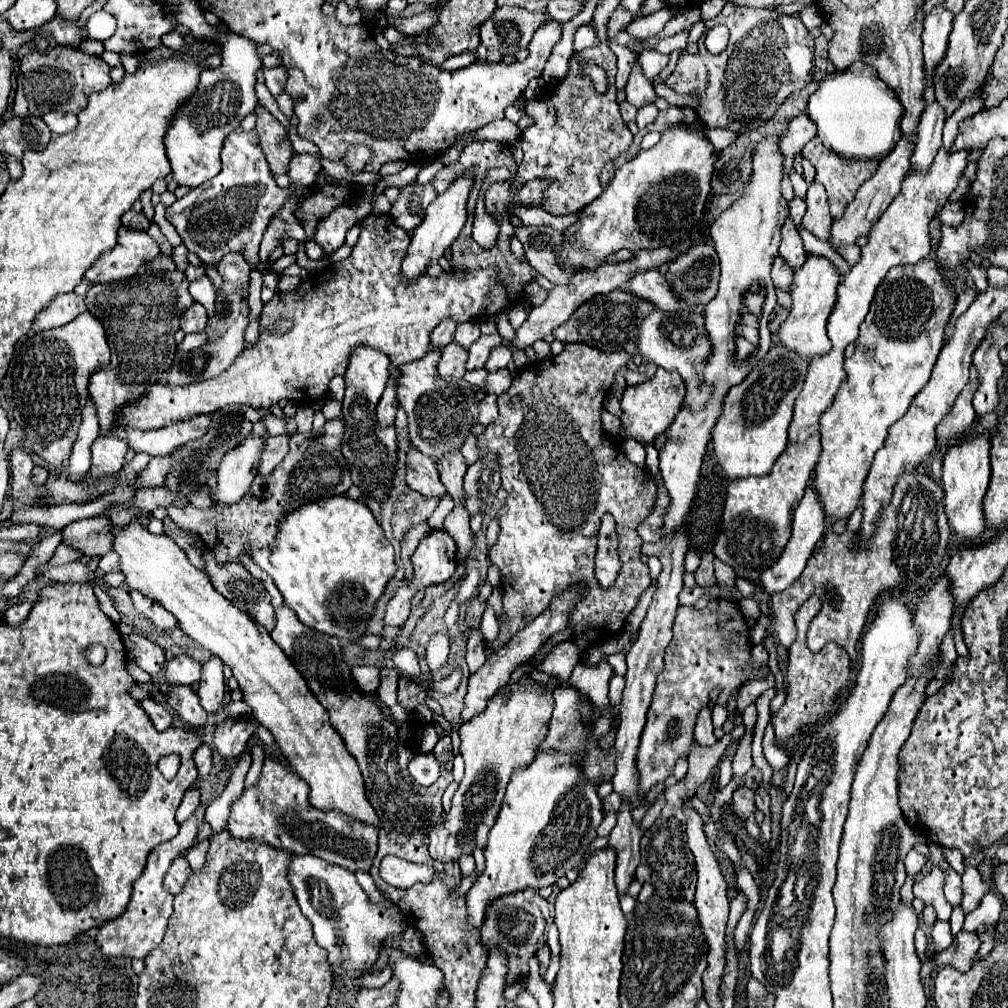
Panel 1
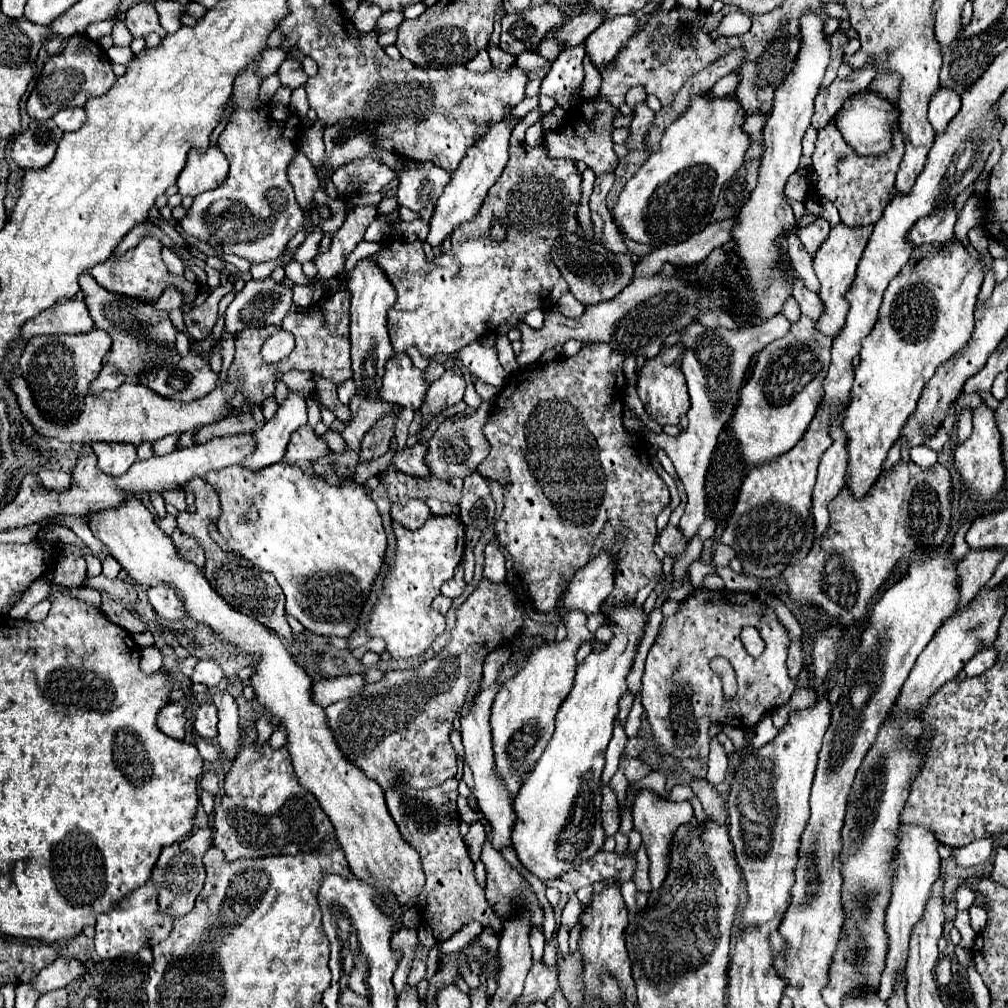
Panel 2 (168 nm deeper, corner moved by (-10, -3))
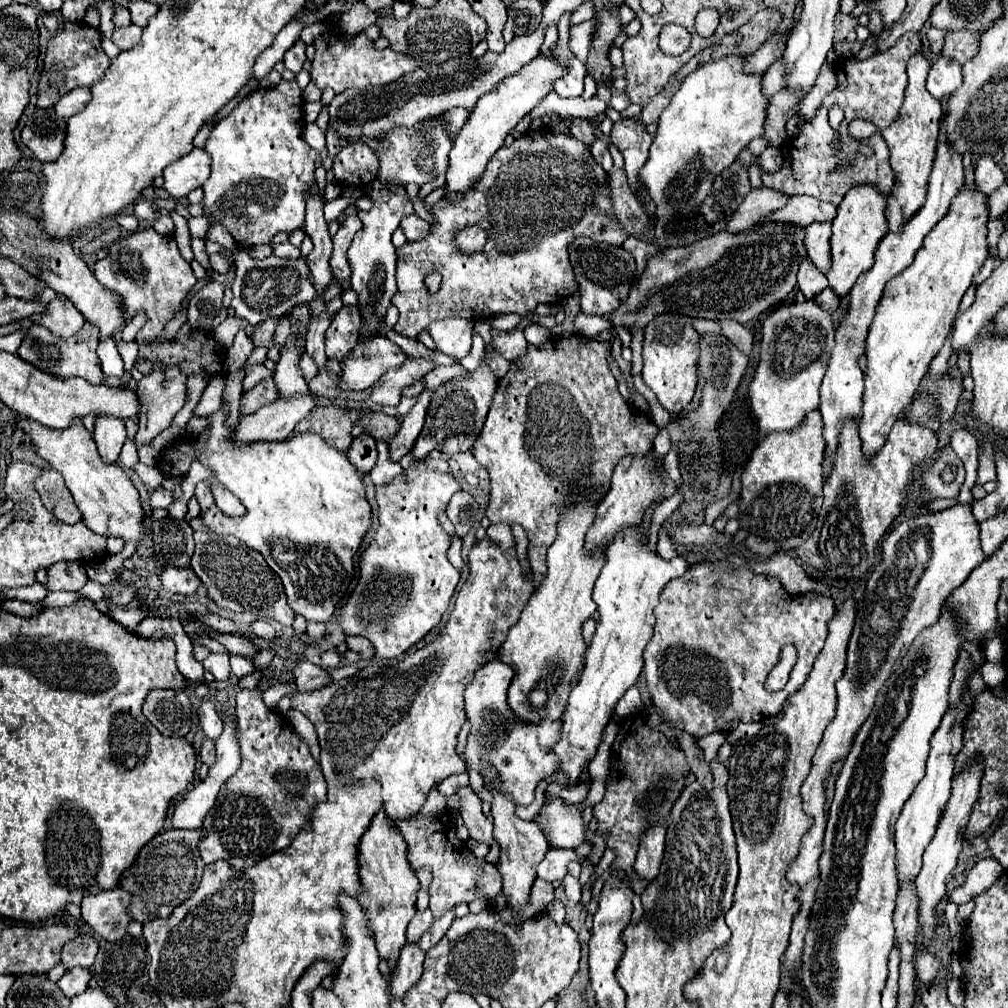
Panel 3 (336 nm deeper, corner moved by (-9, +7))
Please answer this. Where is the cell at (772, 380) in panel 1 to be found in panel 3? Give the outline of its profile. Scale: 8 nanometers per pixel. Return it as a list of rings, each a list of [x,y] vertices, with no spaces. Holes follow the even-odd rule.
[[[803,301],[781,305],[763,323],[761,361],[749,383],[751,411],[763,435],[775,431],[793,431],[807,413],[819,405],[819,387],[825,377],[831,349],[835,347],[835,327],[831,315],[817,303]]]

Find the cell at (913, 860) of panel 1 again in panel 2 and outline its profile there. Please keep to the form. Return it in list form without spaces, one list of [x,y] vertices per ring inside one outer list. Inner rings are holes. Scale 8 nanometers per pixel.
[[[900,825],[900,843],[898,843],[898,875],[892,887],[892,901],[886,911],[886,933],[888,933],[888,957],[886,969],[882,975],[882,985],[878,991],[879,997],[887,1002],[894,992],[896,969],[906,965],[908,957],[908,941],[912,927],[920,921],[924,905],[930,897],[930,887],[938,879],[940,857],[938,857],[938,841],[930,831],[920,825]]]

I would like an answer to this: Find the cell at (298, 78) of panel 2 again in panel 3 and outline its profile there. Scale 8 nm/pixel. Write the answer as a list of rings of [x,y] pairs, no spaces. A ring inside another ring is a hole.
[[[297,41],[287,53],[285,53],[285,69],[293,71],[293,73],[299,73],[303,63],[305,63],[305,43],[303,41]]]

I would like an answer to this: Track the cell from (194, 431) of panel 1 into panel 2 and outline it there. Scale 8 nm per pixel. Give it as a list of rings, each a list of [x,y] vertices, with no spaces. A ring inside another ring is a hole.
[[[242,413],[242,415],[228,415],[218,423],[210,423],[206,427],[202,427],[200,431],[194,433],[196,443],[204,443],[210,441],[214,437],[224,437],[224,435],[236,435],[236,433],[250,433],[256,431],[258,427],[262,427],[264,423],[256,423],[254,417],[250,413]]]

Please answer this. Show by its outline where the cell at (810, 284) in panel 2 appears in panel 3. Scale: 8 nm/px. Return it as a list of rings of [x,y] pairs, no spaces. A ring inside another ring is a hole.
[[[809,257],[801,259],[799,273],[797,273],[797,289],[803,291],[807,299],[813,299],[825,287],[827,287],[825,275],[813,265],[813,261],[809,261]]]

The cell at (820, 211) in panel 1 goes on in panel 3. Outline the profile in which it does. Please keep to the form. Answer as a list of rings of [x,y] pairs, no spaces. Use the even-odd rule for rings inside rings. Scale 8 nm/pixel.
[[[831,221],[823,223],[811,223],[805,229],[805,249],[809,259],[815,263],[819,271],[825,273],[829,269],[829,233],[831,233]]]

